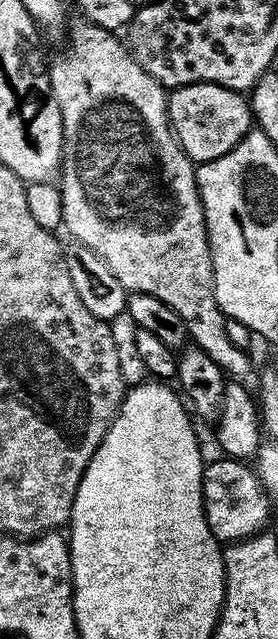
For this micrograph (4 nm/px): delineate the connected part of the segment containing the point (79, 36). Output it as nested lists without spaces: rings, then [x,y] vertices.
[[[79,21],[74,23],[72,27],[70,27],[71,25],[67,27],[67,30],[69,29],[68,47],[65,48],[64,54],[58,55],[56,59],[51,59],[50,62],[52,98],[60,109],[62,132],[64,133],[64,147],[60,153],[60,172],[58,175],[63,229],[68,229],[76,237],[73,239],[79,245],[93,250],[108,265],[110,272],[114,272],[114,276],[118,276],[118,280],[123,284],[125,291],[146,292],[150,296],[158,296],[158,300],[162,300],[162,304],[169,306],[184,321],[187,337],[197,347],[203,349],[205,354],[214,360],[218,368],[223,370],[231,381],[242,384],[247,390],[255,391],[259,387],[261,375],[258,370],[252,367],[247,352],[239,350],[232,343],[232,338],[228,335],[229,323],[226,321],[226,316],[220,311],[220,305],[216,299],[216,286],[212,282],[212,252],[208,245],[208,226],[204,222],[204,205],[200,200],[200,189],[196,183],[196,166],[189,158],[188,153],[177,142],[172,124],[168,121],[168,99],[165,87],[159,86],[137,64],[127,45],[121,39],[119,42],[116,39],[119,37],[113,31],[97,26],[95,22]]]

